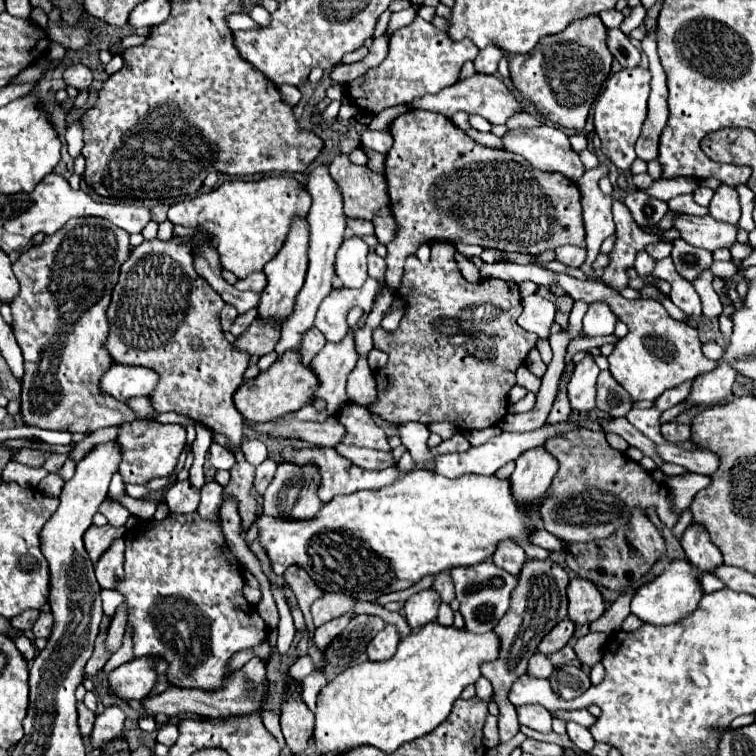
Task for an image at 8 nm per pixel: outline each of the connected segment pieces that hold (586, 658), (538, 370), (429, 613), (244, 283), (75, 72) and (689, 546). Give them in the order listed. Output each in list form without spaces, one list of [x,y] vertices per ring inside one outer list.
[[[590,633],[586,637],[580,637],[573,646],[578,659],[590,667],[598,663],[602,659],[602,647],[606,643],[606,637],[606,633]]]
[[[536,347],[528,353],[526,367],[528,367],[532,373],[536,373],[538,377],[542,377],[542,375],[546,373],[546,363],[540,359],[540,353],[538,353],[538,349],[536,349]]]
[[[424,589],[412,597],[408,597],[404,605],[404,617],[410,627],[422,627],[436,619],[440,607],[440,597],[434,589]]]
[[[262,271],[252,273],[246,279],[236,281],[236,289],[238,291],[256,291],[256,293],[262,293],[264,287],[266,287],[266,275]]]
[[[74,63],[74,65],[66,67],[64,81],[66,81],[66,85],[72,85],[76,89],[86,89],[92,83],[92,71],[82,63]]]
[[[690,525],[680,543],[686,551],[688,561],[702,573],[712,573],[712,569],[722,565],[722,553],[710,541],[708,531],[702,525]]]

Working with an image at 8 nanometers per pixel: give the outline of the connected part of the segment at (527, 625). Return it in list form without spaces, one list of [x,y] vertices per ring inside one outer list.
[[[528,559],[524,563],[524,569],[518,575],[516,589],[512,591],[510,609],[498,621],[498,625],[494,629],[494,633],[500,637],[500,653],[498,653],[496,661],[488,661],[482,665],[482,675],[486,679],[490,679],[494,685],[494,695],[496,695],[496,703],[500,709],[498,733],[500,733],[502,743],[510,741],[520,729],[520,725],[516,721],[516,707],[508,701],[508,691],[510,691],[512,683],[522,673],[526,673],[528,661],[536,653],[538,643],[544,639],[544,635],[566,617],[566,613],[568,613],[568,597],[566,597],[568,579],[570,577],[560,563],[556,563],[552,559],[544,559],[544,561]]]

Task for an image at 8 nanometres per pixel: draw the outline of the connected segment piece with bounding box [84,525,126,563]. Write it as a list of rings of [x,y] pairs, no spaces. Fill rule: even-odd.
[[[92,525],[86,535],[84,535],[84,543],[86,543],[86,551],[92,559],[92,563],[96,563],[112,545],[112,541],[122,539],[126,533],[126,527],[112,527],[112,525],[104,525],[104,527],[96,527]]]

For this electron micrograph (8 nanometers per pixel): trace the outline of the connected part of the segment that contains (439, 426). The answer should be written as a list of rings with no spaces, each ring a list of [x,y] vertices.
[[[440,421],[440,423],[432,423],[432,425],[428,425],[428,429],[430,429],[430,433],[436,433],[436,435],[440,435],[442,439],[450,439],[452,435],[460,433],[460,431],[456,429],[456,425],[452,425],[450,421]]]

